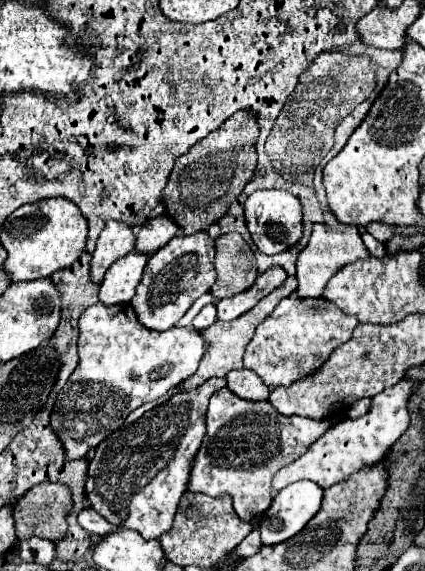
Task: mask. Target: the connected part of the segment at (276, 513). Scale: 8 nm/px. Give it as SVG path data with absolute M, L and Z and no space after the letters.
M299 481L277 493L273 505L261 515L261 543L277 545L297 535L319 511L323 489L313 481Z

